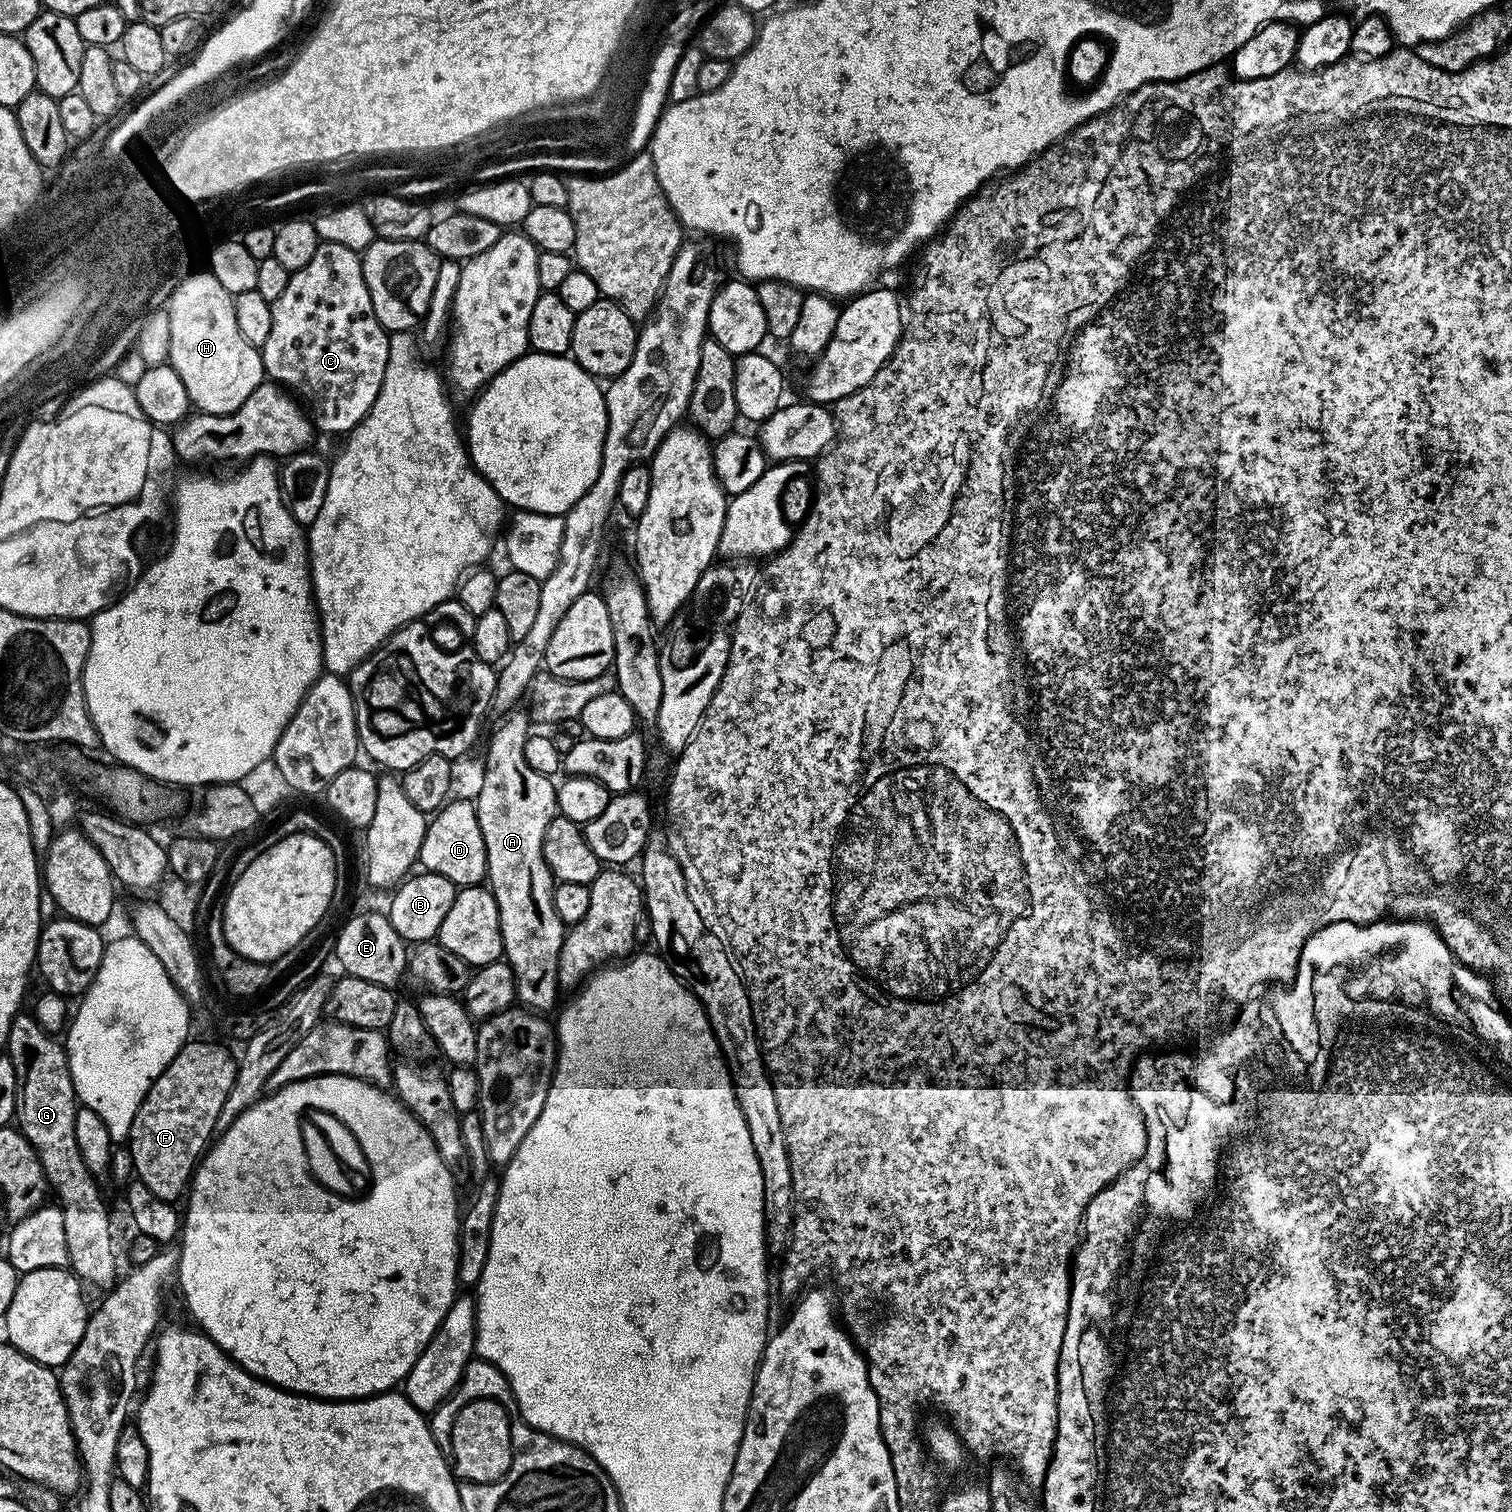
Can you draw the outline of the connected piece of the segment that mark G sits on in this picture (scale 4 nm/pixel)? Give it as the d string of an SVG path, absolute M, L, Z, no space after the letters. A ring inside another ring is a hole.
M17 1014L14 1022L10 1022L6 1045L6 1055L14 1062L14 1070L18 1074L15 1123L21 1135L36 1151L47 1187L52 1192L56 1191L55 1199L62 1210L62 1223L66 1229L68 1268L81 1281L88 1283L89 1280L103 1290L108 1290L118 1280L118 1258L109 1235L110 1204L104 1201L99 1188L101 1185L87 1168L78 1150L77 1139L74 1138L78 1101L68 1065L68 1053L65 1045L55 1035L44 1030L32 1014L24 1015Z

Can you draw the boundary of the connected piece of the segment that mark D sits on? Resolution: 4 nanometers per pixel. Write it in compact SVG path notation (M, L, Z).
M449 799L448 803L429 819L426 838L422 838L418 864L423 871L442 874L442 878L450 878L450 882L460 888L470 888L485 883L488 875L486 846L482 838L482 830L478 826L476 806L471 799Z

